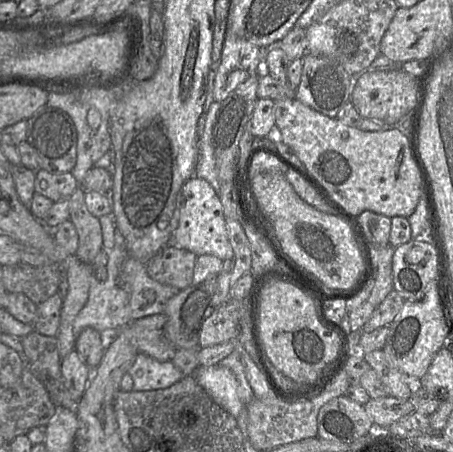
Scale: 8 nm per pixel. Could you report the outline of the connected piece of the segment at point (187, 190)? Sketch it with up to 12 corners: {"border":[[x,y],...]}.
{"border":[[194,175],[177,196],[169,245],[232,258],[223,206]]}

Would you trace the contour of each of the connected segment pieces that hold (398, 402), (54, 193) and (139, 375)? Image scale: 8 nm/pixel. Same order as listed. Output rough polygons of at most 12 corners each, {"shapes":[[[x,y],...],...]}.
{"shapes":[[[371,398],[364,408],[373,423],[388,427],[415,412],[409,399]],[[35,172],[35,193],[54,202],[79,187],[71,172]],[[139,353],[128,374],[133,391],[172,386],[183,377],[171,361]]]}

